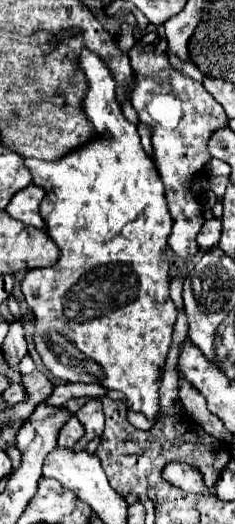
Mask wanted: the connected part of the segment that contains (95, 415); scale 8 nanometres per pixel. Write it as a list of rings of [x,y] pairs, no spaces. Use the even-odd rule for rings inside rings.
[[[89,401],[85,403],[77,415],[75,415],[81,425],[85,427],[85,435],[79,439],[79,443],[73,447],[75,451],[83,451],[87,447],[87,443],[95,437],[99,437],[103,433],[103,427],[105,427],[105,415],[103,415],[103,407],[99,401]]]

